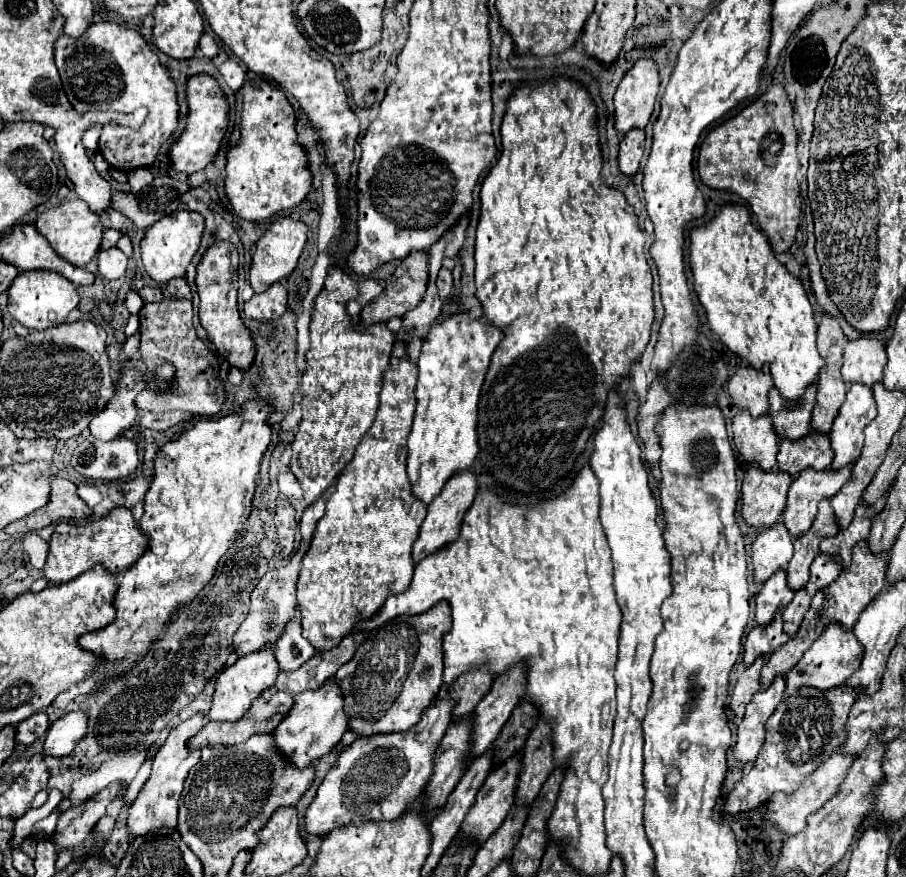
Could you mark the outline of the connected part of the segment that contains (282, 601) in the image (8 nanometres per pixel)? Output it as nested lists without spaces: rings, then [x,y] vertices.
[[[320,496],[314,504],[310,504],[304,510],[304,514],[300,518],[300,534],[302,534],[300,548],[290,558],[288,564],[264,574],[262,580],[252,590],[250,612],[248,612],[246,620],[240,624],[240,628],[234,634],[234,652],[238,654],[238,658],[242,658],[244,654],[252,654],[256,650],[262,650],[264,646],[268,646],[268,642],[276,644],[280,634],[284,634],[284,626],[292,620],[292,614],[294,614],[294,608],[296,608],[296,580],[298,580],[298,574],[300,574],[300,562],[302,562],[302,556],[308,550],[308,542],[312,540],[316,522],[324,516],[324,508],[326,508],[326,498]]]

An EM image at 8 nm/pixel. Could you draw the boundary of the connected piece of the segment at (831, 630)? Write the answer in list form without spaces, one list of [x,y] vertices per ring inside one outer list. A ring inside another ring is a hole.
[[[830,624],[818,636],[818,640],[804,652],[796,666],[786,674],[786,696],[796,696],[800,688],[810,686],[816,690],[830,690],[842,686],[844,680],[860,668],[862,662],[862,644],[856,640],[852,630],[840,628],[840,624]]]

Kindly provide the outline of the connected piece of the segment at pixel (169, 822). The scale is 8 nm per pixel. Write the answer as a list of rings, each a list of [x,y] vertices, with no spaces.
[[[196,714],[188,720],[184,720],[182,724],[178,724],[176,728],[172,728],[168,740],[158,748],[158,752],[154,756],[152,772],[150,772],[142,792],[138,794],[136,802],[128,810],[128,840],[130,842],[140,838],[140,836],[148,836],[152,830],[158,830],[164,826],[170,830],[176,830],[178,800],[180,800],[180,794],[184,790],[184,780],[186,780],[190,768],[196,766],[196,762],[200,762],[200,750],[190,750],[188,740],[196,732],[200,732],[202,726],[204,726],[204,716]]]

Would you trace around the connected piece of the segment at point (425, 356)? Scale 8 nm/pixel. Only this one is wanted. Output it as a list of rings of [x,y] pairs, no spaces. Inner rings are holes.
[[[456,312],[442,324],[434,324],[422,344],[418,360],[416,386],[416,416],[408,436],[408,480],[412,494],[430,504],[444,484],[474,464],[478,452],[478,396],[492,358],[492,352],[502,340],[502,332],[480,320],[472,320],[468,312]]]

